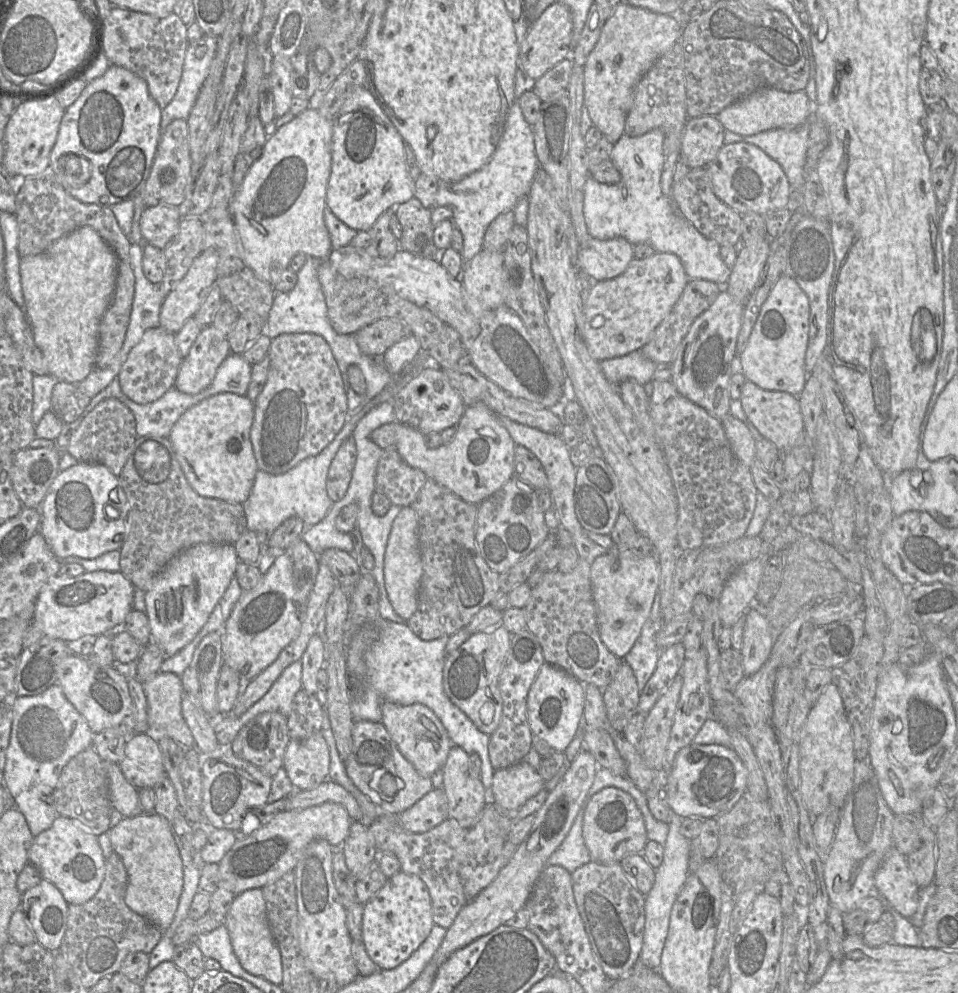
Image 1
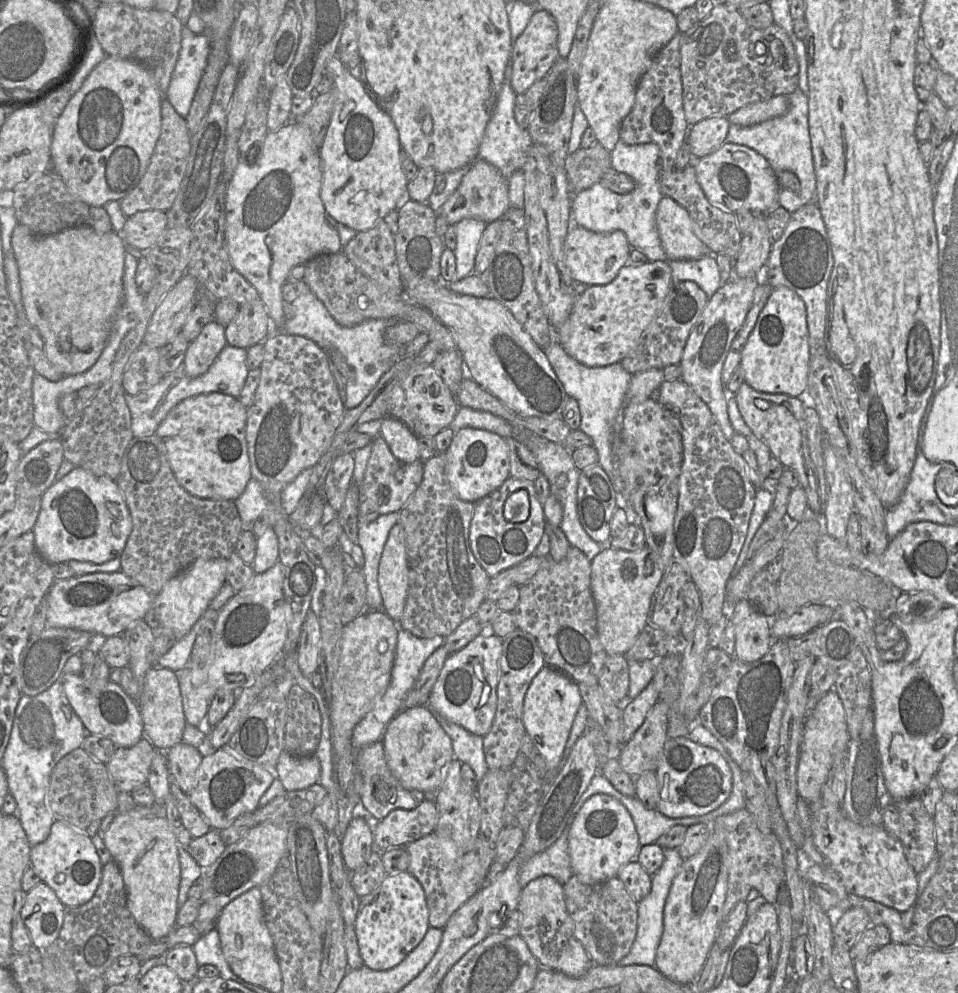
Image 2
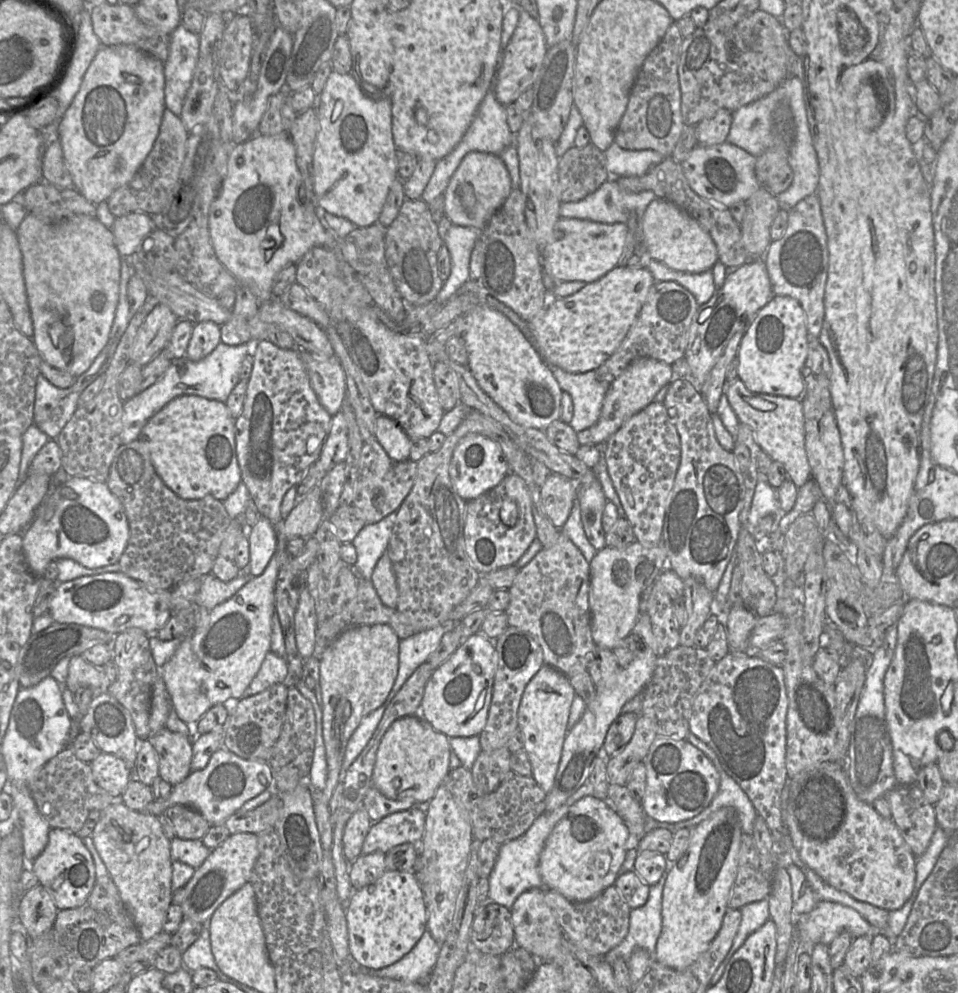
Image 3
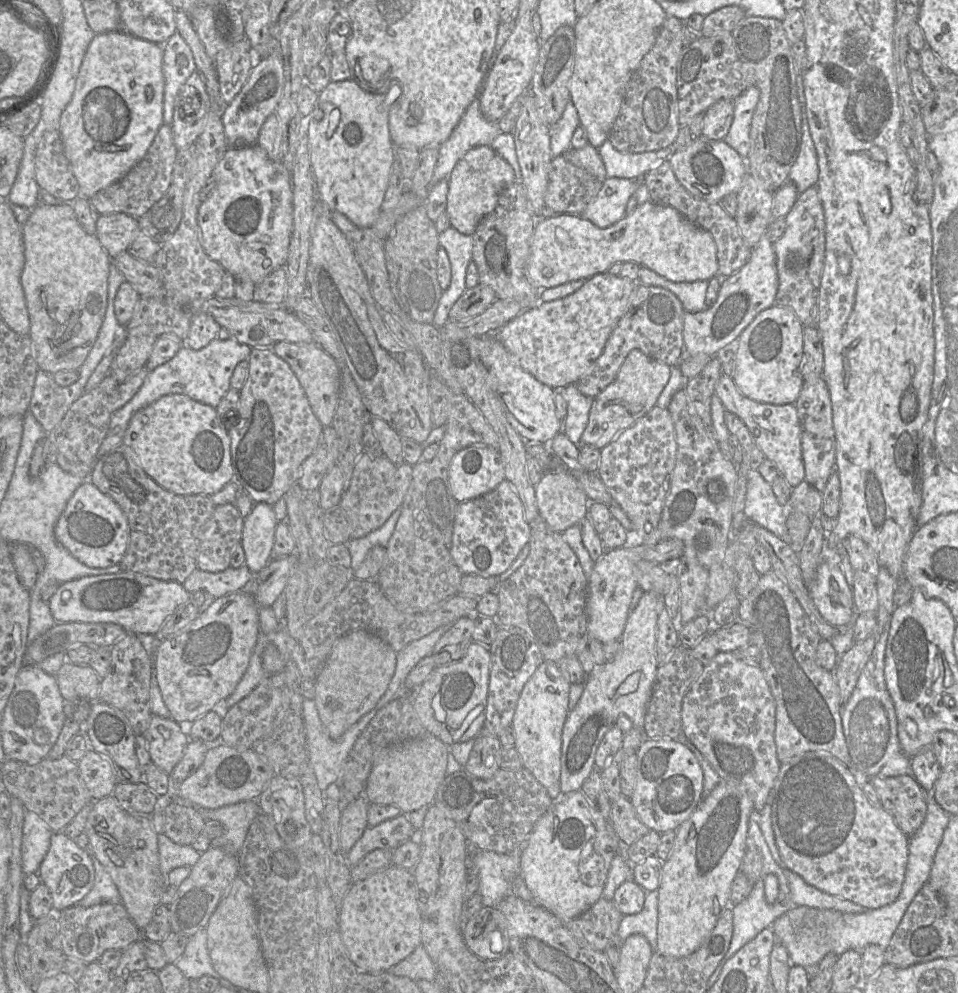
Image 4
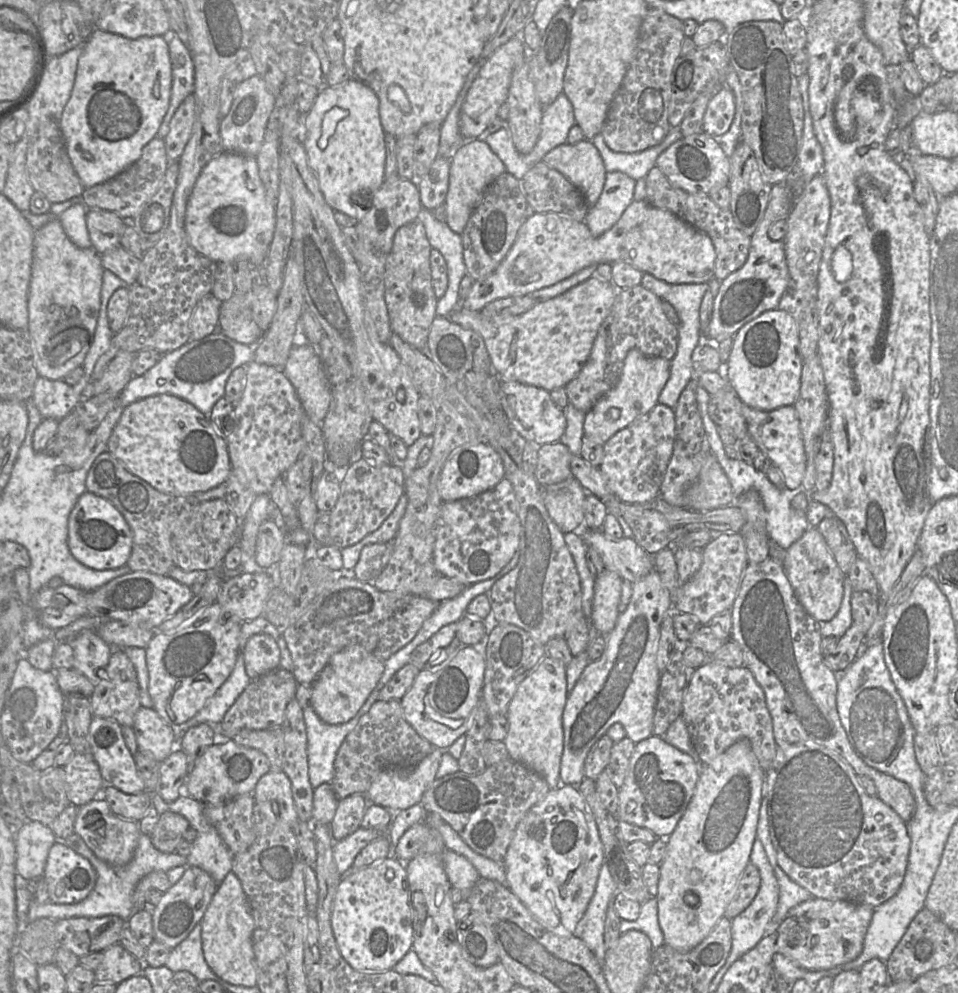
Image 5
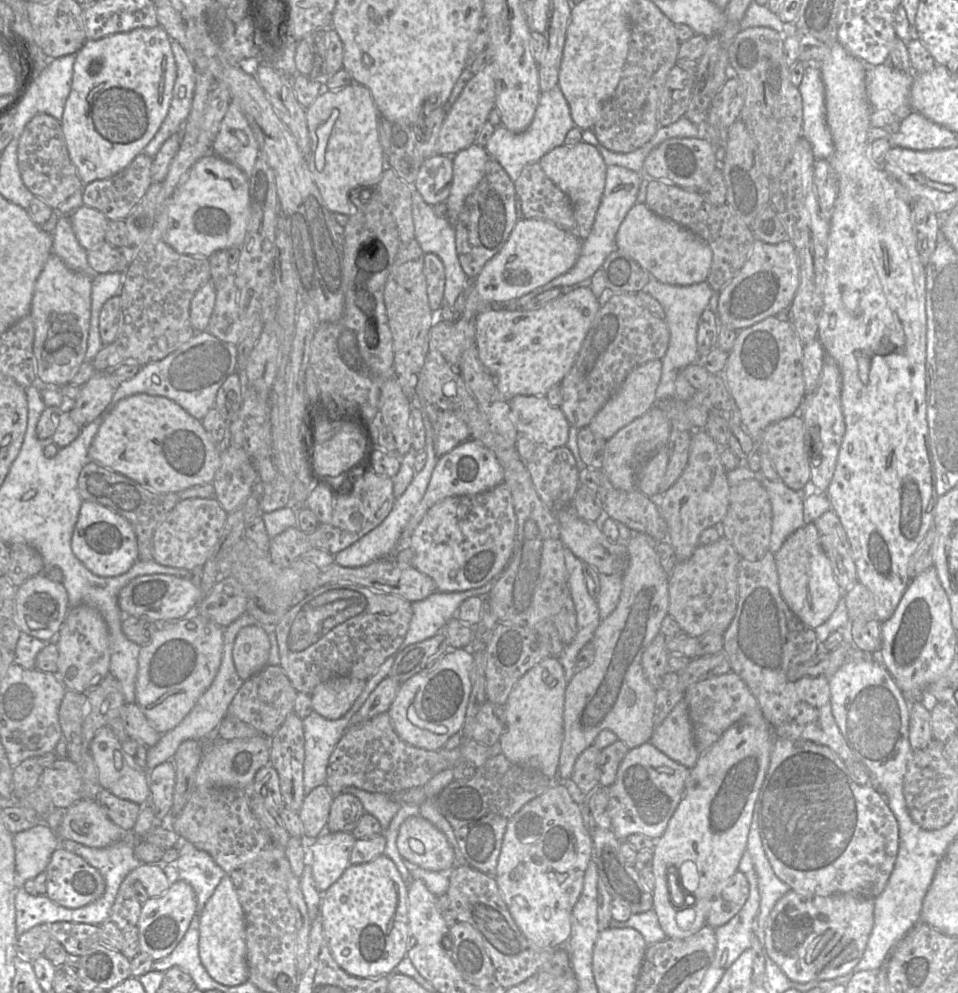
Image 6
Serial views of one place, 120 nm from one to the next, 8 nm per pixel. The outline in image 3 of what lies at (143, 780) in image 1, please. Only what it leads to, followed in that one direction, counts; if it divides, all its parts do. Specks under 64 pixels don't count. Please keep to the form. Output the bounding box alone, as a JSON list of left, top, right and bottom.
[89,752,133,799]

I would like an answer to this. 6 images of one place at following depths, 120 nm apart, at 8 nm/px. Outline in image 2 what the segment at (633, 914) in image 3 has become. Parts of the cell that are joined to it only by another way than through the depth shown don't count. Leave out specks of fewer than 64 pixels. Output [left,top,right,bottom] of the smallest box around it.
[617,848,684,966]

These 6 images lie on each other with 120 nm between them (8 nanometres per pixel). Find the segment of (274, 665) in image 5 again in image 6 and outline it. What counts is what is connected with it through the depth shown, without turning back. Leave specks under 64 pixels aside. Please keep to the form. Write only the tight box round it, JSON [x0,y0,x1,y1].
[232,626,271,681]

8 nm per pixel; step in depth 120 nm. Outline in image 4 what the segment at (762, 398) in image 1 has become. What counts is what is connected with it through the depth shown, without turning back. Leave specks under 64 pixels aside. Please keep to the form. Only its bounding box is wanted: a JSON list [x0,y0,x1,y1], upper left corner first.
[715,374,805,487]

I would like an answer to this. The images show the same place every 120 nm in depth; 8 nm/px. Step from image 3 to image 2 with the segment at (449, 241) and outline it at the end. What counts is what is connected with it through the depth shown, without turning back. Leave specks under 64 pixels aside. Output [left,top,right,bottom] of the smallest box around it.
[454,218,486,281]

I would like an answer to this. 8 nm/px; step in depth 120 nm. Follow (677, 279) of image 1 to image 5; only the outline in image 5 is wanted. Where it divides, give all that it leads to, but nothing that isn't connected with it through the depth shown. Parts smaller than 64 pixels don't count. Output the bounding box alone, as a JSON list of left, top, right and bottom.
[448,277,617,392]

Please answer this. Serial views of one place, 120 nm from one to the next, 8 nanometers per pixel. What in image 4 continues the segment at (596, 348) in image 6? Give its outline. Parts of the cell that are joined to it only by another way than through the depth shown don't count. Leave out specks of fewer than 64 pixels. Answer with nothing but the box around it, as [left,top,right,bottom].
[575,282,685,399]

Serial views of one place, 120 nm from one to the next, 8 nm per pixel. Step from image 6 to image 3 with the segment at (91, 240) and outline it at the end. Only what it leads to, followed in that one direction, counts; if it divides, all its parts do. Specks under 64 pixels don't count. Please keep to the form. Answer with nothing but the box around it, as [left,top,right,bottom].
[111,212,154,258]

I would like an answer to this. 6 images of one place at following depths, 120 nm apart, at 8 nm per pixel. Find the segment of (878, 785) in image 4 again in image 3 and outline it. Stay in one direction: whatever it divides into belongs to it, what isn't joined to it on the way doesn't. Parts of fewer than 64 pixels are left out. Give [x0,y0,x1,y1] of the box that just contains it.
[883,784,937,857]

